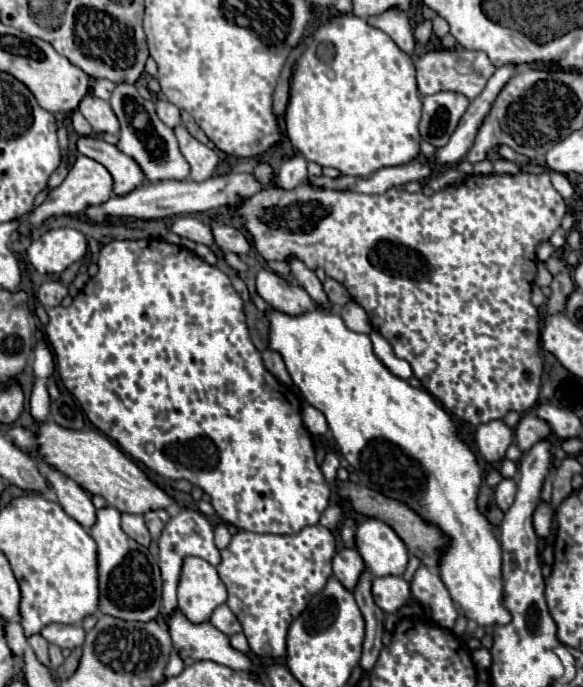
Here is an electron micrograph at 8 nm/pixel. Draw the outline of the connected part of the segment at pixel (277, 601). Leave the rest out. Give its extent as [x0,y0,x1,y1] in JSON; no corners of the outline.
[217,525,335,659]

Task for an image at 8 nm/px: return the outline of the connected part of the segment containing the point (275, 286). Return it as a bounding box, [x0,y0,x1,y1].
[257,269,315,315]

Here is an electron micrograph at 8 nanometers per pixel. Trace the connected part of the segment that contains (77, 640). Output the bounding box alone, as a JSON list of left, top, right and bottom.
[41,623,85,647]

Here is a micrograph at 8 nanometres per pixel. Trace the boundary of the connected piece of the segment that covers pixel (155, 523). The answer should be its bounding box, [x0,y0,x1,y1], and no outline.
[143,509,169,541]

